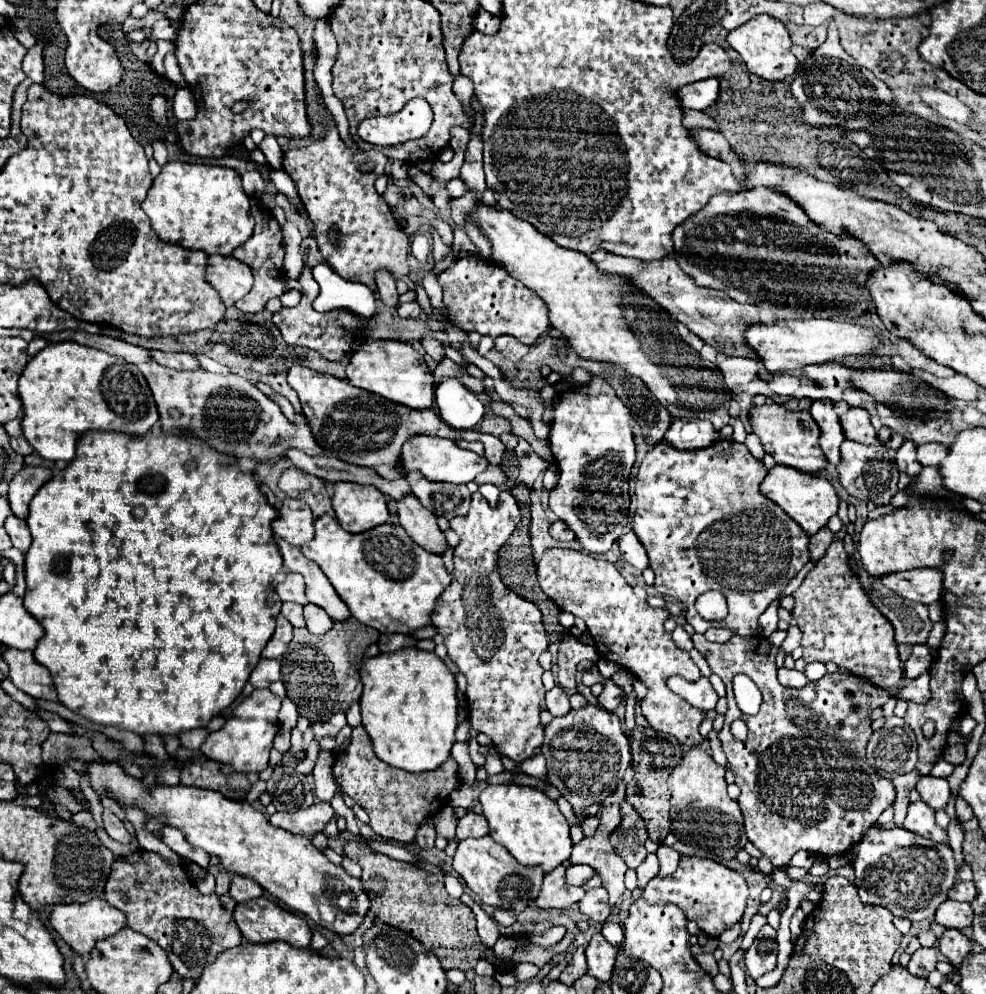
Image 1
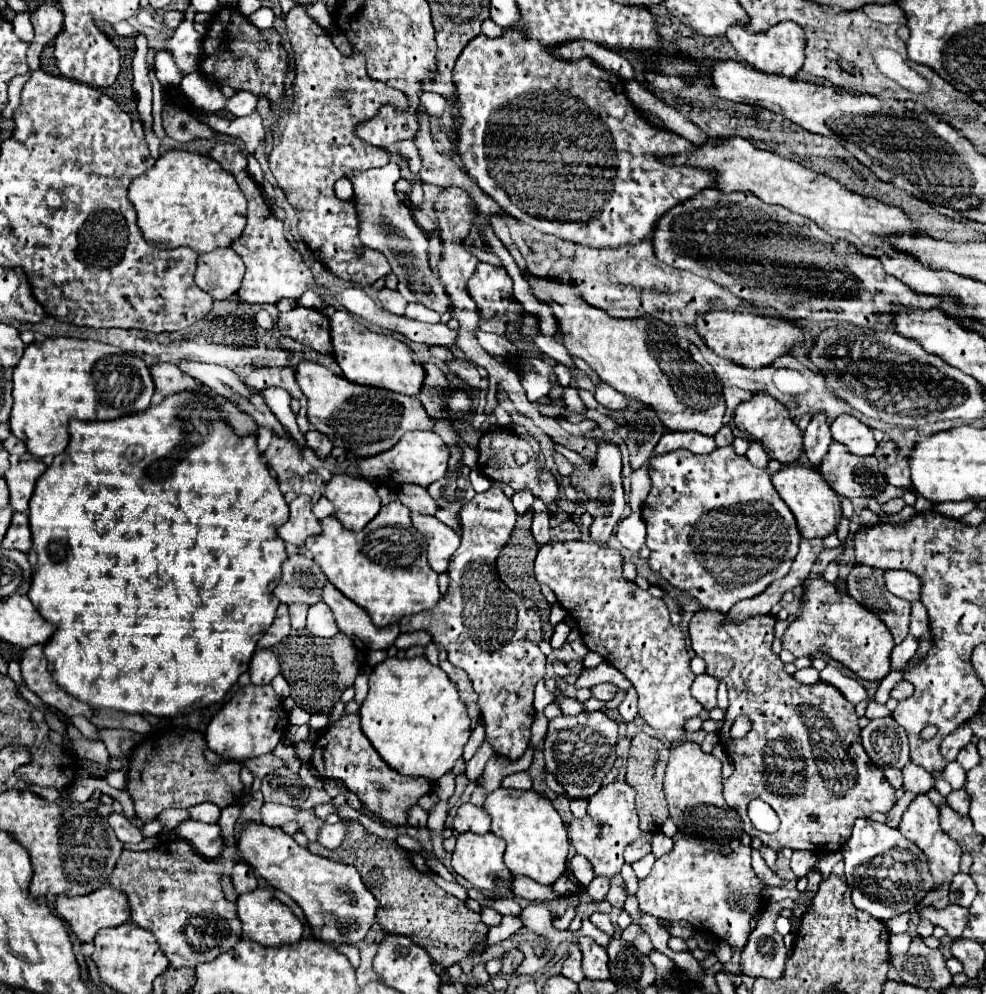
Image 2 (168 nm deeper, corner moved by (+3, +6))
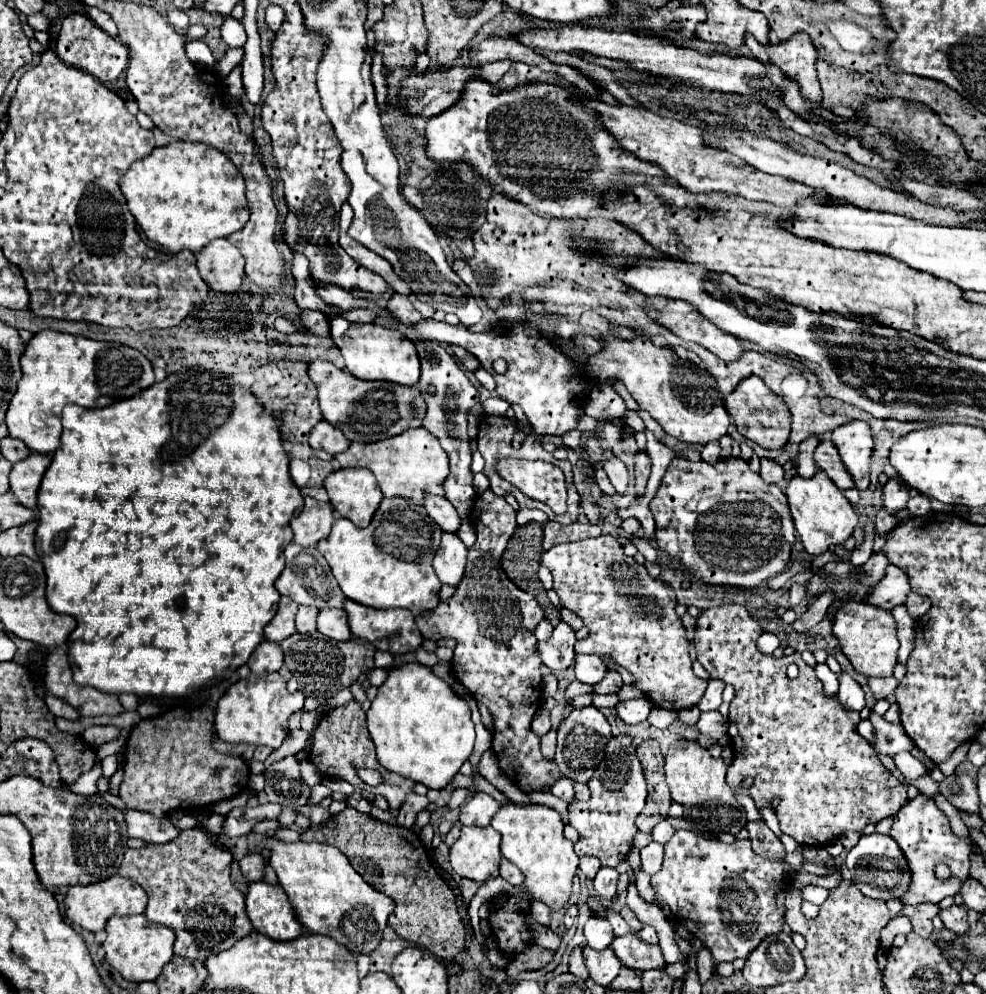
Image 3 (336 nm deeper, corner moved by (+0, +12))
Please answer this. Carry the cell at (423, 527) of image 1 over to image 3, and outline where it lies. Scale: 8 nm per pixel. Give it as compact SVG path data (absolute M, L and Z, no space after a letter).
M441 531L441 545L433 559L433 569L441 579L441 583L457 587L465 571L465 563L467 563L467 547L459 539L459 535Z

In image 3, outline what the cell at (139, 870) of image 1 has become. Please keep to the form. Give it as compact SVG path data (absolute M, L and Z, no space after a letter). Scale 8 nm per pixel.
M193 827L187 831L181 831L179 837L175 837L169 843L163 845L147 845L143 849L127 849L123 863L119 867L121 877L129 877L137 881L145 893L149 895L149 903L145 909L145 917L153 923L165 925L175 933L175 955L179 957L189 957L189 959L199 959L205 961L209 955L217 955L239 939L247 937L251 933L251 923L245 913L245 895L239 893L233 883L231 883L231 853L207 835L201 827Z

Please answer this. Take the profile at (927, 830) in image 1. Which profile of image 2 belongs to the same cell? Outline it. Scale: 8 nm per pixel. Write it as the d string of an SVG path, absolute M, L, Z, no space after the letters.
M918 795L910 807L906 809L904 817L902 817L902 823L900 823L900 833L916 843L922 853L926 855L926 863L928 863L928 869L932 873L932 879L934 879L934 885L932 889L940 889L944 883L952 883L952 877L960 871L960 855L962 855L962 849L960 845L956 845L956 841L952 841L942 829L940 829L940 823L938 823L938 807L928 799L928 795Z

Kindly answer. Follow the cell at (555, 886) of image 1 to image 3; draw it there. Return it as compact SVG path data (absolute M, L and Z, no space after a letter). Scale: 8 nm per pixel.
M501 859L501 867L499 869L501 869L501 877L505 881L509 881L511 885L519 885L519 883L523 885L523 881L525 881L523 879L523 873L513 863L509 863L507 859Z

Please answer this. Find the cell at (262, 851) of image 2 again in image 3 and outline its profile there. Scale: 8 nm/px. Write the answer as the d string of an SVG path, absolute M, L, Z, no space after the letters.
M271 835L265 837L263 847L271 851L269 863L309 933L327 935L355 953L371 953L381 943L387 917L395 909L393 899L365 883L339 849L323 843L285 843Z

